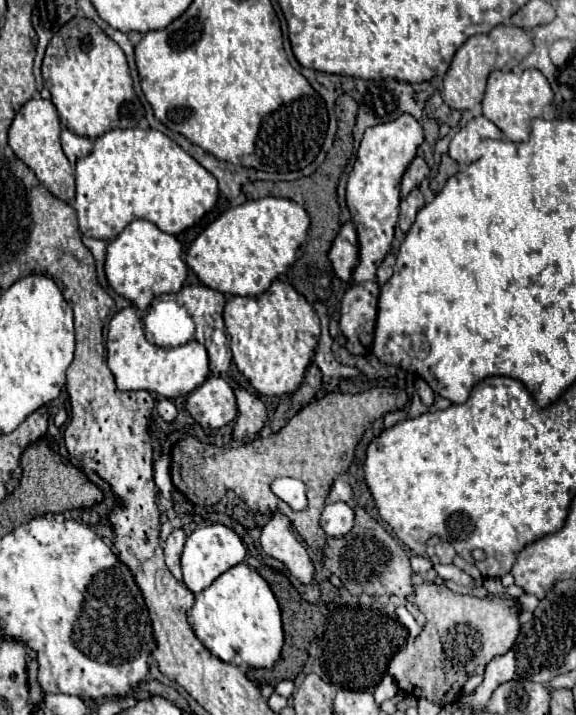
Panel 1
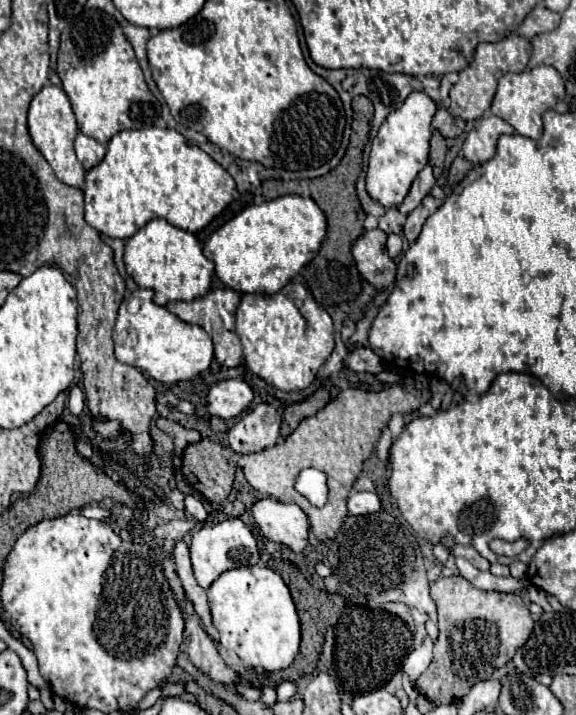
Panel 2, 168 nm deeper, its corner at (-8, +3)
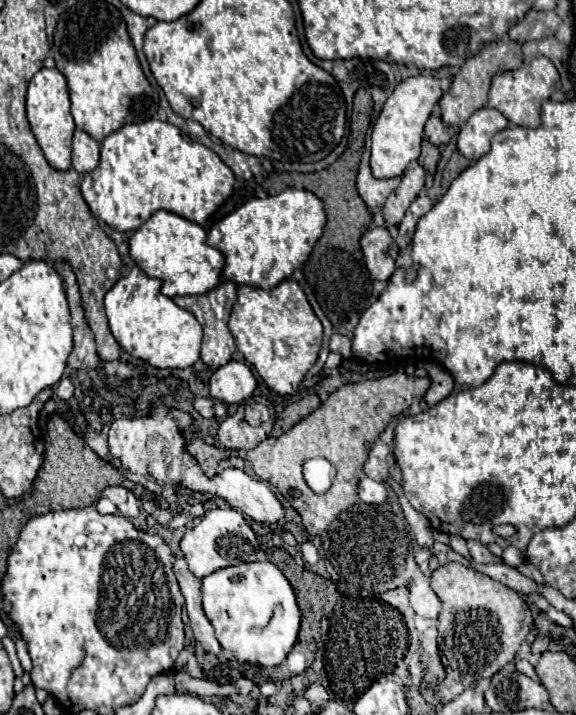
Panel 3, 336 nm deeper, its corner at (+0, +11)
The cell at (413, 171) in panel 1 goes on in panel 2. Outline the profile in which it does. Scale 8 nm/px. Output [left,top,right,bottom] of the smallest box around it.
[399,164,435,216]

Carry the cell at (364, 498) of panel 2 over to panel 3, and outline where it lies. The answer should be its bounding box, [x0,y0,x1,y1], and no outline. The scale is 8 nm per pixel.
[359,476,387,504]

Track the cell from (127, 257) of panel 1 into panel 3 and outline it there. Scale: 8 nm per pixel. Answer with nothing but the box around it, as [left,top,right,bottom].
[129,212,225,298]

